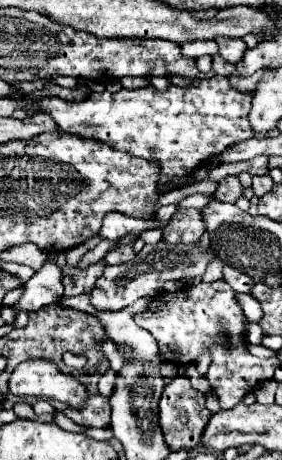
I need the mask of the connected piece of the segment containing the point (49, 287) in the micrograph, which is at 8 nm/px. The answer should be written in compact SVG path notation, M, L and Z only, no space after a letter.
M44 263L44 267L24 283L24 293L12 307L14 313L38 311L58 301L64 293L60 279L62 279L62 271L58 269L58 265Z

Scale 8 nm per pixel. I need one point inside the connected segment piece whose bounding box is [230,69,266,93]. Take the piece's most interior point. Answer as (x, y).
(245, 84)

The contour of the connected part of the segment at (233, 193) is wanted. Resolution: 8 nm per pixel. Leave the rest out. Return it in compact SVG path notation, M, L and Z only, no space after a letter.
M230 175L230 177L224 177L220 183L218 183L218 189L216 189L216 197L218 201L224 201L224 203L234 203L242 193L242 187L240 187L240 181L238 177Z

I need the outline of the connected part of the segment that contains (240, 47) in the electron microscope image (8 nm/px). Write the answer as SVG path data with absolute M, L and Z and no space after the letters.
M216 37L216 43L220 47L220 55L228 61L228 63L236 63L238 59L242 59L242 53L246 51L246 43L244 39L238 37Z

